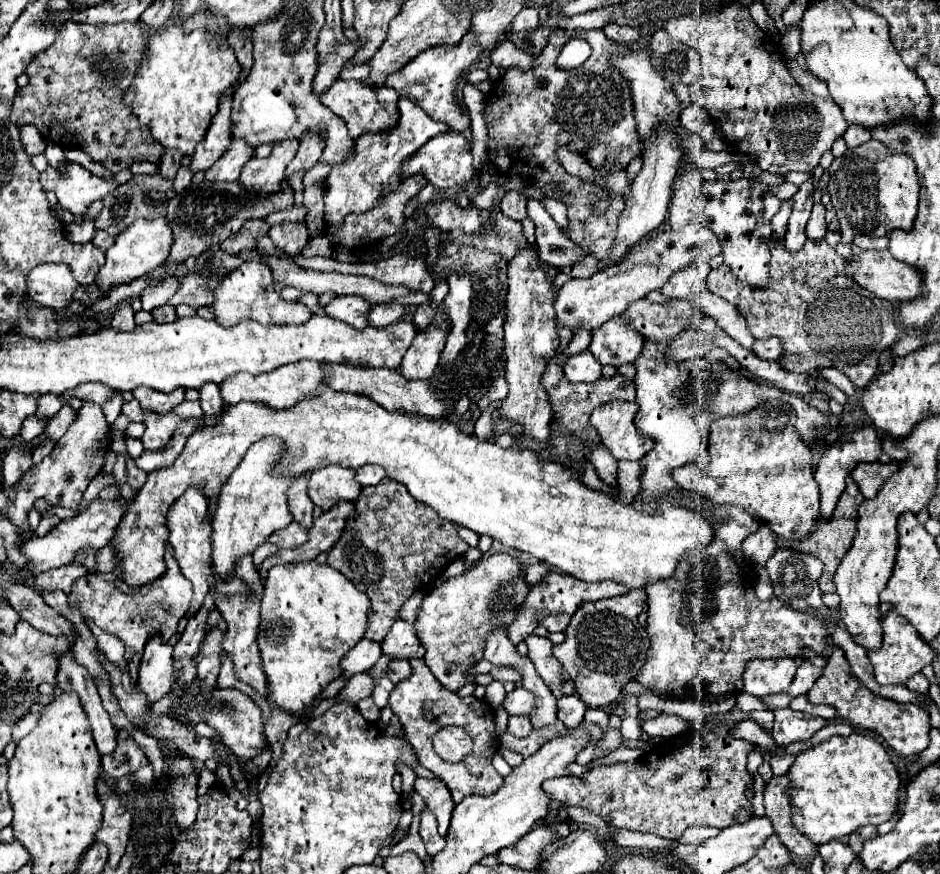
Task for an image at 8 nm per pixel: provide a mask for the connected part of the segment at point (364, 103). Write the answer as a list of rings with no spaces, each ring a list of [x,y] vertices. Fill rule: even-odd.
[[[336,81],[322,97],[320,101],[336,115],[340,117],[346,127],[348,127],[348,135],[352,139],[364,135],[364,133],[372,133],[372,131],[390,131],[392,127],[396,127],[398,123],[398,93],[382,87],[382,89],[370,89],[364,83],[356,83],[356,81]]]

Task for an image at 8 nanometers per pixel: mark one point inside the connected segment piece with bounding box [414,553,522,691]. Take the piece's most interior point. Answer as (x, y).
(454, 619)

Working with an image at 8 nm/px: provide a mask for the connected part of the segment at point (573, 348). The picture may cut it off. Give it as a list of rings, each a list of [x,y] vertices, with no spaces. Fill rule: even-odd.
[[[582,329],[582,331],[578,331],[578,333],[574,333],[574,339],[570,341],[570,345],[568,345],[568,349],[564,351],[564,355],[560,357],[560,363],[564,363],[572,353],[578,353],[578,351],[584,351],[586,347],[588,347],[588,343],[590,343],[590,331],[586,329]]]

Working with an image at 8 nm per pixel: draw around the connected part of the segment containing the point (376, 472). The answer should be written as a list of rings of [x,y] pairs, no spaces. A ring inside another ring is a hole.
[[[364,465],[356,471],[356,481],[362,485],[362,487],[368,487],[368,485],[378,485],[382,479],[386,477],[386,471],[382,467],[376,467],[376,465]]]

